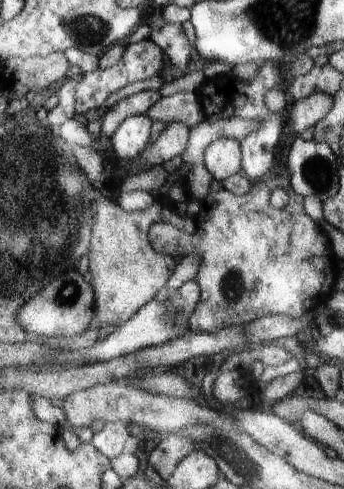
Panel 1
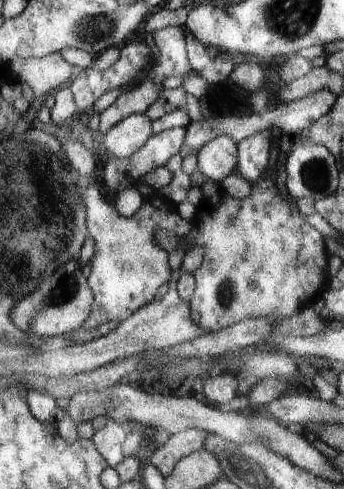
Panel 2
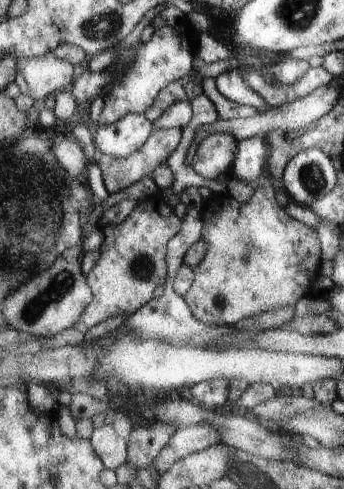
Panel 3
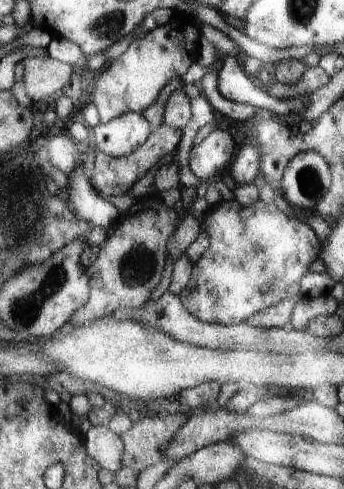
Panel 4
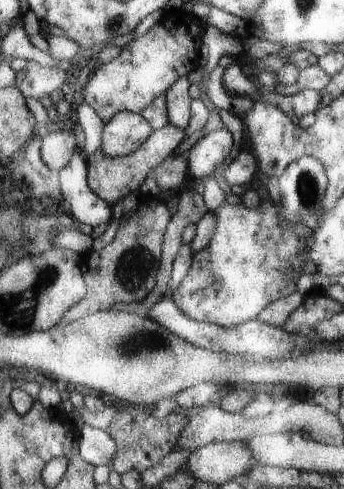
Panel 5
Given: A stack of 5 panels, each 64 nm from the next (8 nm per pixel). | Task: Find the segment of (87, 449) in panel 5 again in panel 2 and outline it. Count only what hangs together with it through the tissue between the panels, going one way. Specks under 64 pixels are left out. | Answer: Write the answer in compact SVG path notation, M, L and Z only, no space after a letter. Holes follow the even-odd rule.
M111 420L105 428L101 428L93 436L97 450L101 450L103 458L109 462L109 468L117 468L127 458L127 454L125 454L127 438L129 438L129 434L125 434L125 430L115 420Z

